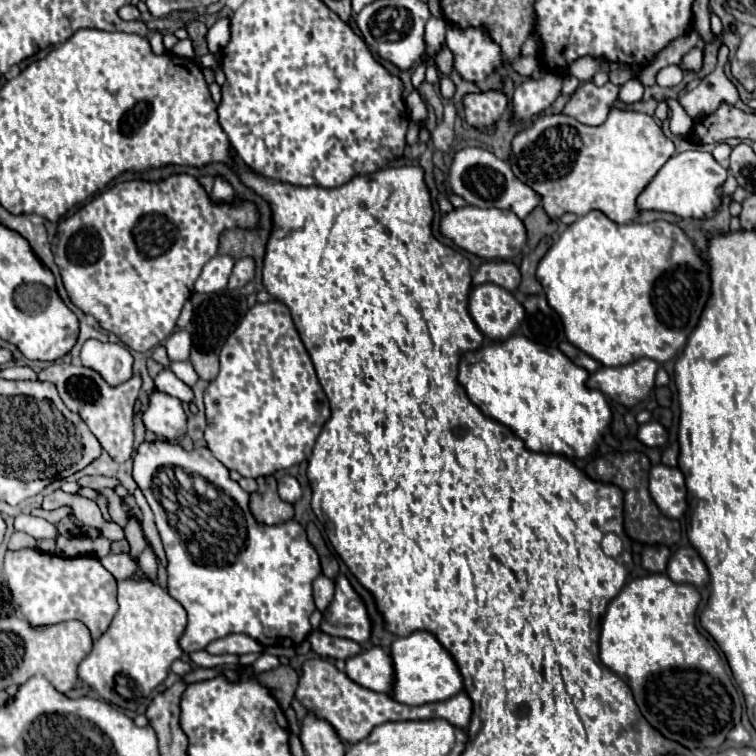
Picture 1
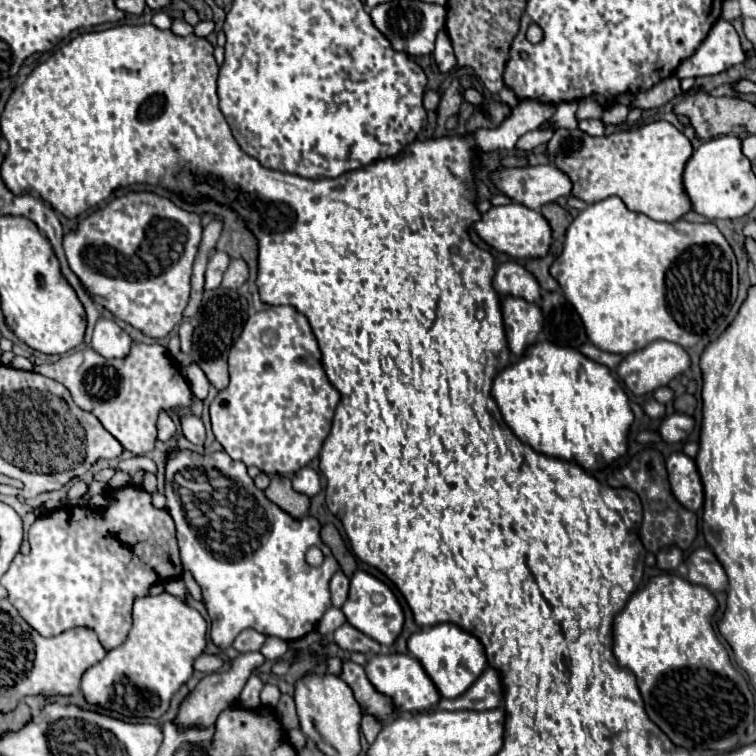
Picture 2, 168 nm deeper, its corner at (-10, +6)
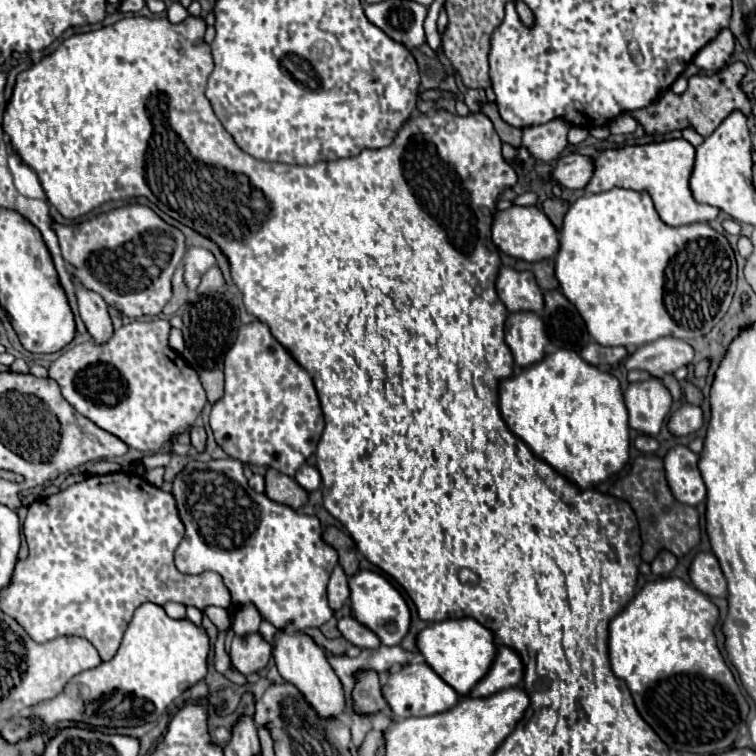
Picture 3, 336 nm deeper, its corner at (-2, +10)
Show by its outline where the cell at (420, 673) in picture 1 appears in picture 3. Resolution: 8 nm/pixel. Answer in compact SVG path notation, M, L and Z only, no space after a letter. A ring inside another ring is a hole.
M472 618L444 620L424 628L422 632L416 634L416 648L420 650L428 666L460 696L466 696L476 686L476 682L488 672L496 656L496 644L494 644L492 632L480 626Z

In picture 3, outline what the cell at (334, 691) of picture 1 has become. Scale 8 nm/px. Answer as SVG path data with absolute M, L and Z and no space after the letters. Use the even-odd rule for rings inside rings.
M498 648L498 654L488 670L488 674L472 688L470 698L488 698L506 688L514 688L522 682L522 662L510 648Z

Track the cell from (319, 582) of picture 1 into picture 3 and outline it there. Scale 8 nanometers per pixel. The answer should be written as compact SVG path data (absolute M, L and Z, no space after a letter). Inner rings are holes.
M340 566L334 568L330 582L328 582L328 604L332 610L340 610L342 604L348 600L350 590L348 590L348 578Z

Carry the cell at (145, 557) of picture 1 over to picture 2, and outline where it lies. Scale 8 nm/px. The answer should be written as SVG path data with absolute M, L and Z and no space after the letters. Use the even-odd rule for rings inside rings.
M174 578L174 580L164 582L164 588L166 588L168 594L172 594L172 596L180 598L182 602L186 602L186 586L184 586L184 582L180 578Z

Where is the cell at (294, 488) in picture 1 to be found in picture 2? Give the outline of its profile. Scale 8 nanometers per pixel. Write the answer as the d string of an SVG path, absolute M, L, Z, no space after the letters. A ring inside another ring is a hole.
M308 466L302 468L302 470L298 470L298 472L294 474L292 486L294 486L298 492L306 494L306 496L316 496L316 494L322 490L318 472L312 470L312 468L308 468Z

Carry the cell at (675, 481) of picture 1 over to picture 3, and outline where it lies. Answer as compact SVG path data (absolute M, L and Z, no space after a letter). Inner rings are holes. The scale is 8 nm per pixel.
M670 448L664 456L664 470L668 486L678 502L696 506L706 498L706 486L698 470L698 454L690 448Z

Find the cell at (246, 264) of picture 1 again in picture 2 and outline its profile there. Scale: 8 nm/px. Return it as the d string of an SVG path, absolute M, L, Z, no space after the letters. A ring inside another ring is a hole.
M232 260L222 276L224 288L240 288L248 280L248 266L244 260Z

